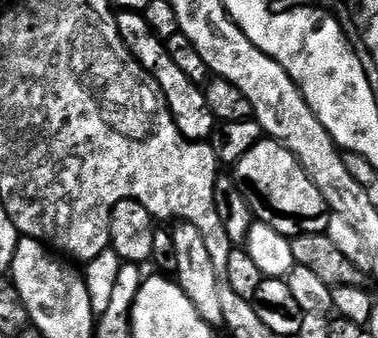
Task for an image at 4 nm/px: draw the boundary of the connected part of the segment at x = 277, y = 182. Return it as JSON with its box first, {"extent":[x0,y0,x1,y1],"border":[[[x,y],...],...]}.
{"extent":[233,138,331,237],"border":[[[263,138],[233,165],[234,181],[240,186],[244,198],[248,198],[248,206],[254,211],[261,223],[272,226],[272,230],[280,230],[280,234],[296,237],[300,234],[316,234],[325,232],[331,218],[328,202],[324,202],[322,191],[308,178],[304,166],[278,140]]]}

